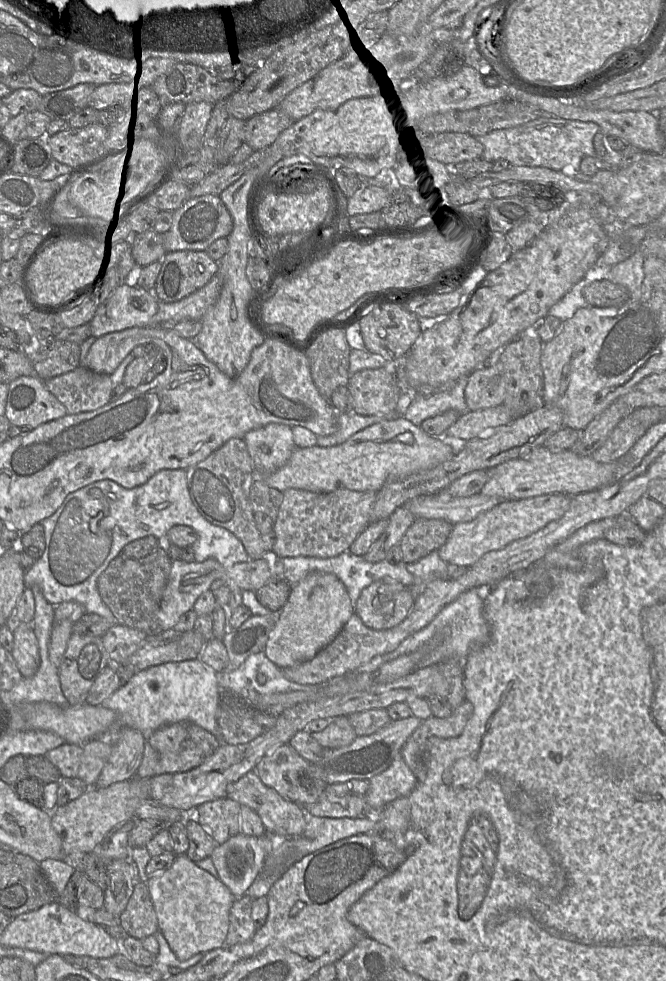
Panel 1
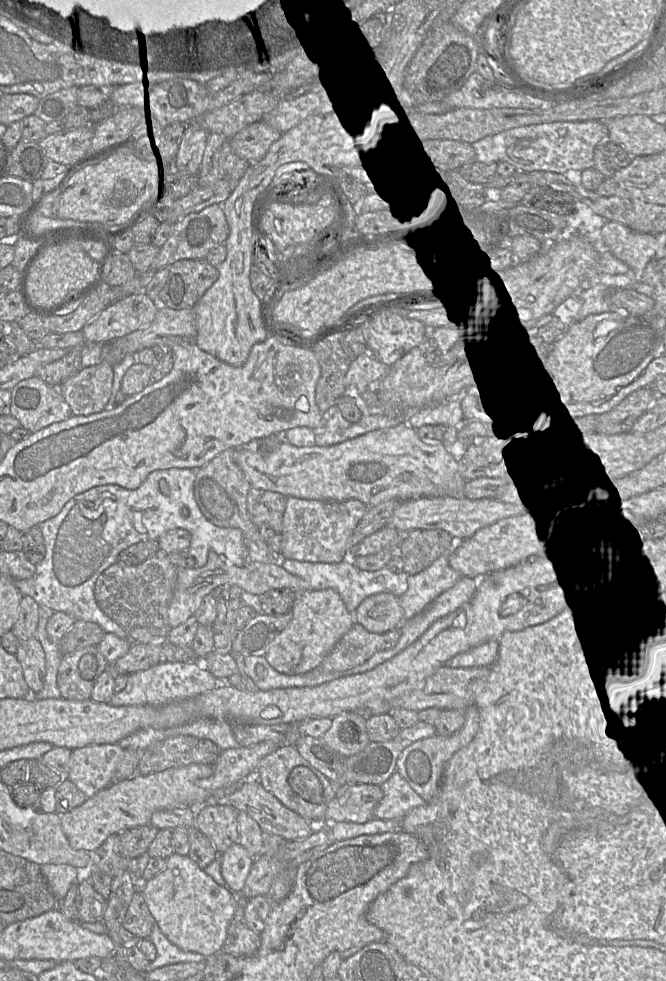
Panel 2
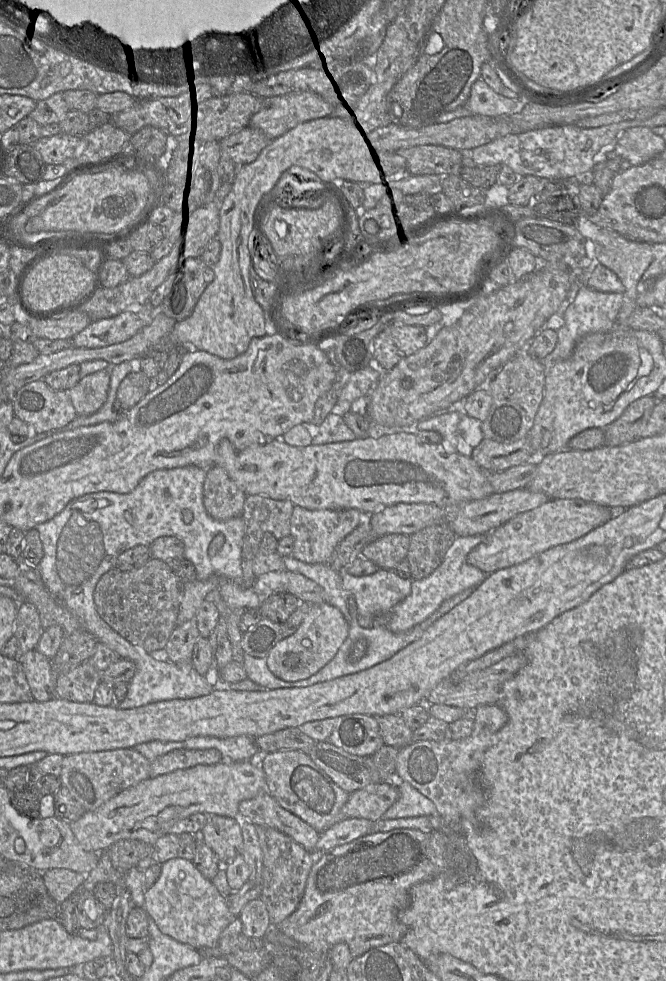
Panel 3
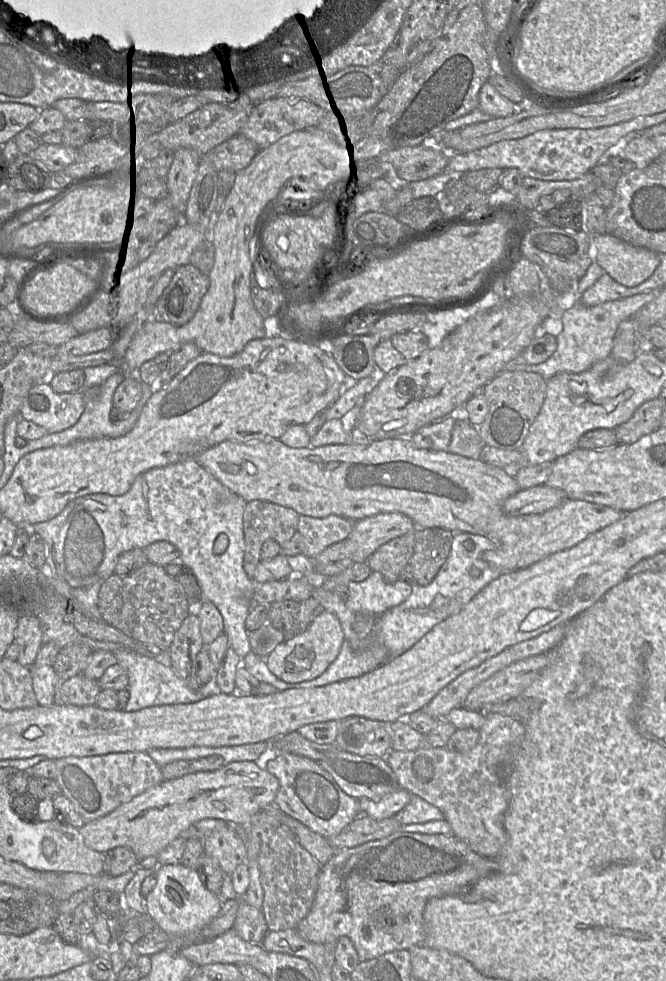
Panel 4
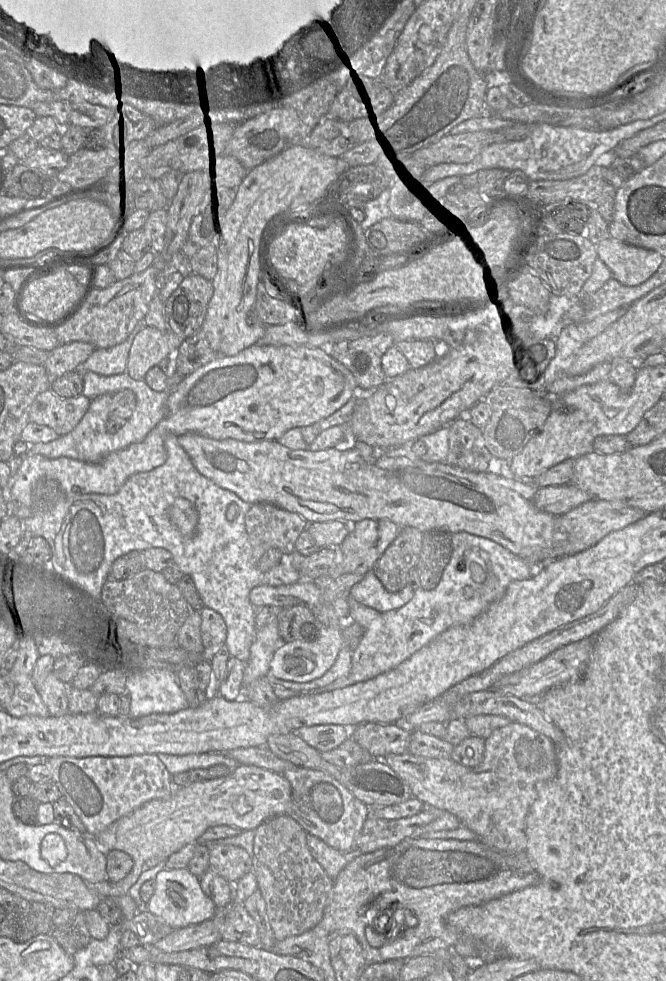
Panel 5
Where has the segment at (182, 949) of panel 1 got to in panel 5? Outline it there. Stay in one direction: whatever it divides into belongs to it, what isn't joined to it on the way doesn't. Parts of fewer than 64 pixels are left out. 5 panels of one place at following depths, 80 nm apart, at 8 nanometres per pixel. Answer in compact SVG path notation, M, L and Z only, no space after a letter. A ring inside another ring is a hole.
M187 868L161 870L156 875L154 893L146 903L146 909L174 930L209 920L218 910L214 902L203 892L199 878Z

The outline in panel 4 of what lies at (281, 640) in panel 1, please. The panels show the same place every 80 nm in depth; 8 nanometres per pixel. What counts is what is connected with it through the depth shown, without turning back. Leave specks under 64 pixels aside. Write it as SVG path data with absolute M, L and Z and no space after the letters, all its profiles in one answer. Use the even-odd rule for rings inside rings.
M323 611L307 627L293 638L287 638L265 658L268 669L287 683L300 683L320 676L338 656L344 633L335 613Z

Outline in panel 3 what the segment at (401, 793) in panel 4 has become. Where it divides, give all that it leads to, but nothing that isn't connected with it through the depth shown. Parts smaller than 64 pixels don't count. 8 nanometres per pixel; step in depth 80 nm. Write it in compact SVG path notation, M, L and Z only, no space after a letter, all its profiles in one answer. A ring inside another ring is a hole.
M391 782L370 784L349 794L339 819L358 818L376 822L398 800L399 790Z

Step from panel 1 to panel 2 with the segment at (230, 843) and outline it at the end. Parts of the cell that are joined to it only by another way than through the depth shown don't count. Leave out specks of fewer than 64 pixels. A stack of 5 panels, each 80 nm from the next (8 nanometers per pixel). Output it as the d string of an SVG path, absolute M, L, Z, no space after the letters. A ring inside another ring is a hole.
M240 843L233 844L218 857L226 886L233 893L239 895L250 874L255 858Z

